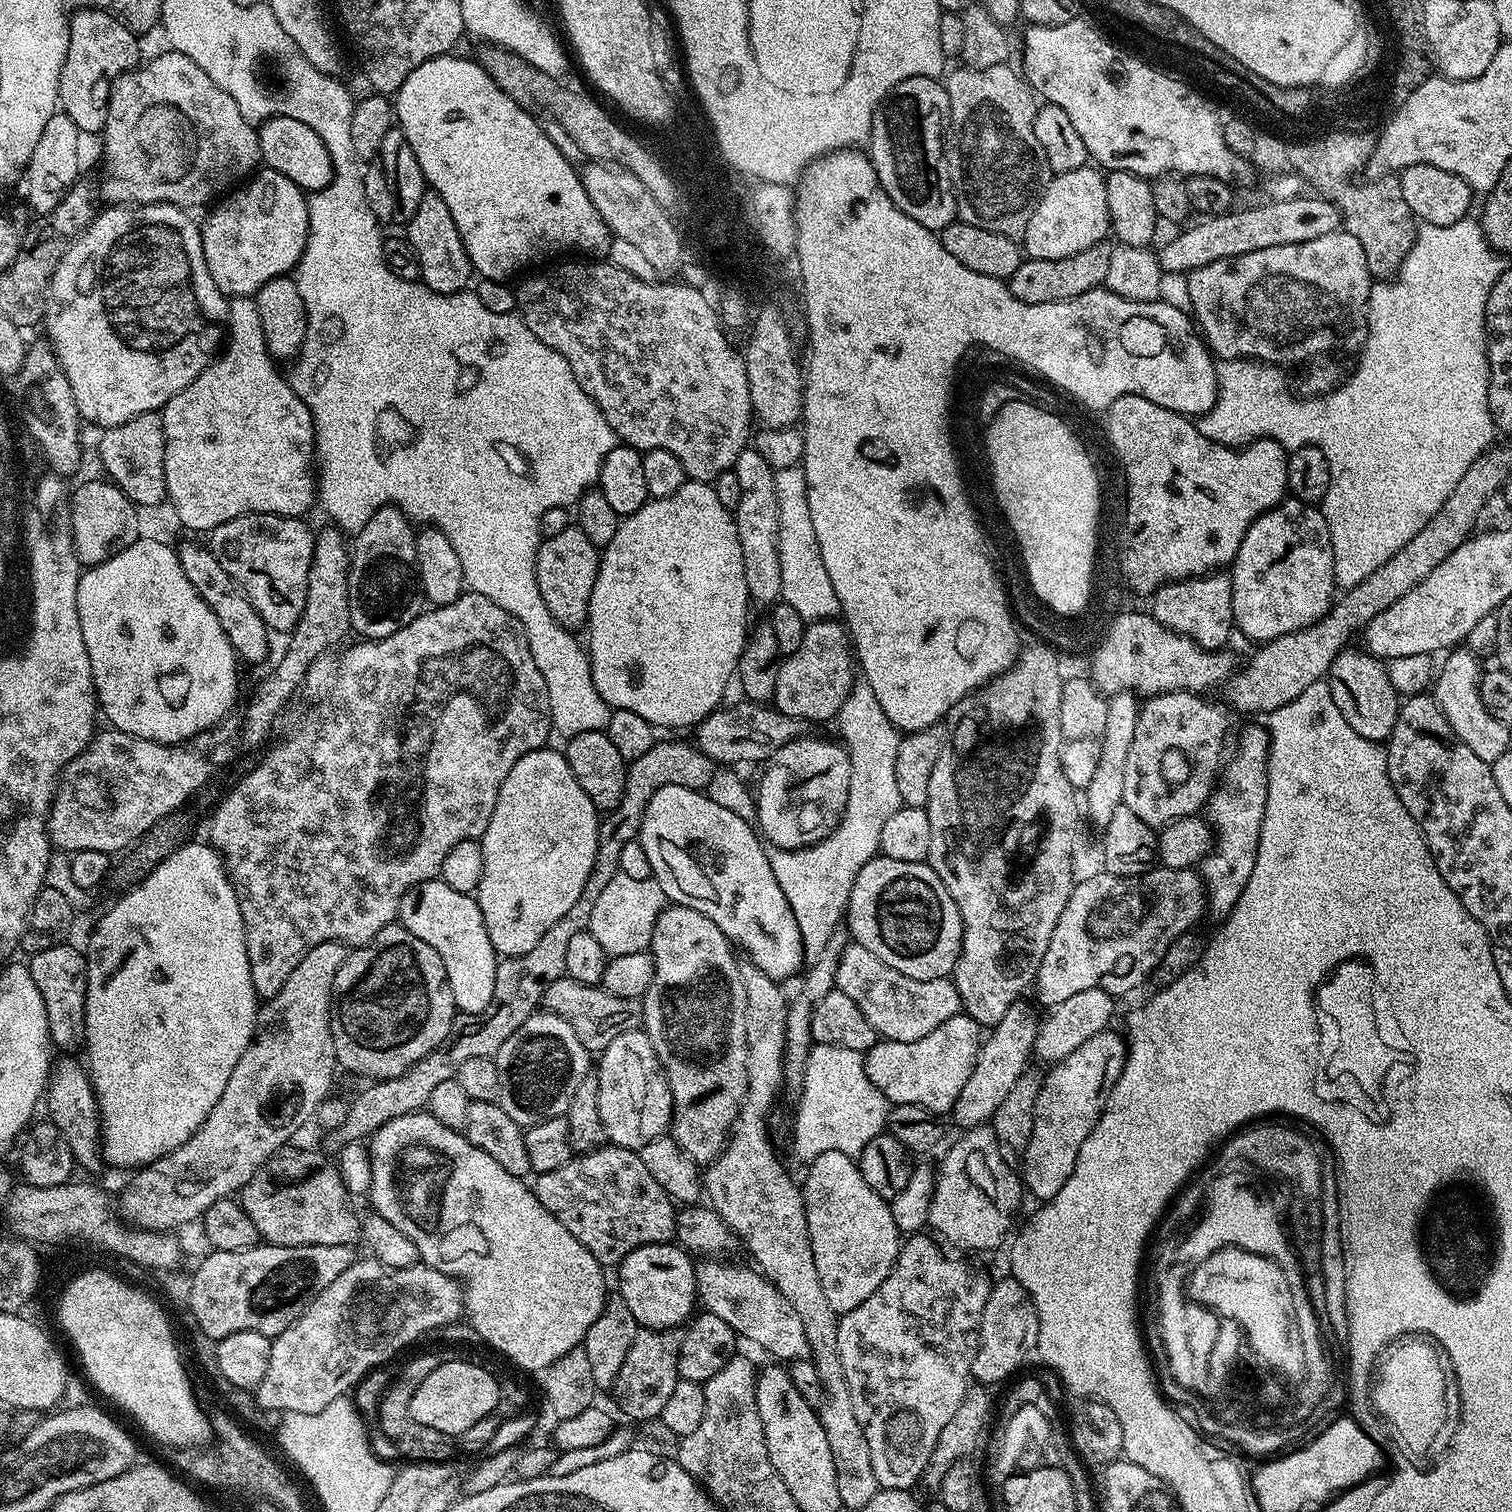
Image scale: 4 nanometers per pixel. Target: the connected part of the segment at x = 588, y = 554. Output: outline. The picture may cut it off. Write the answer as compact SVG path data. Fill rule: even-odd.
M570 526L553 536L541 539L536 550L536 581L542 594L542 602L546 602L546 610L558 622L569 630L583 629L588 623L590 610L590 594L594 590L596 575L600 569L600 552L582 534L578 526Z

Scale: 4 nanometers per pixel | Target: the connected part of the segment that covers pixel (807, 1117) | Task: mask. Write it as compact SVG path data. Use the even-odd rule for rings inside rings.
M817 1044L807 1056L803 1072L803 1088L798 1094L798 1108L794 1120L794 1154L802 1164L812 1163L814 1158L827 1150L856 1158L866 1148L870 1139L881 1135L887 1127L889 1102L866 1074L863 1053L845 1047Z

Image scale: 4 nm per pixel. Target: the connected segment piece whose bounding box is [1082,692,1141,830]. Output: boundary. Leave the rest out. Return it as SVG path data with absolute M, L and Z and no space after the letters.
M1113 692L1107 697L1106 731L1101 734L1102 754L1098 754L1098 767L1090 782L1082 790L1082 804L1086 816L1092 819L1096 830L1102 830L1114 818L1114 810L1124 802L1122 785L1126 778L1126 757L1130 754L1130 746L1134 743L1134 726L1138 726L1138 714L1141 701L1130 692Z

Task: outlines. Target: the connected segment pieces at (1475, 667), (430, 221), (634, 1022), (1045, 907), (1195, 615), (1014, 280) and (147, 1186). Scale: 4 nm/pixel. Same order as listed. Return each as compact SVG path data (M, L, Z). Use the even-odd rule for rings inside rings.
M1460 646L1449 651L1447 656L1448 661L1445 662L1444 669L1441 672L1439 669L1435 673L1434 683L1430 689L1431 695L1436 697L1438 706L1442 714L1446 714L1446 722L1450 722L1454 734L1458 734L1458 738L1466 742L1466 746L1470 746L1474 754L1478 754L1478 758L1492 764L1494 758L1509 751L1509 725L1498 722L1498 718L1494 718L1494 714L1490 714L1490 710L1486 710L1482 702L1480 697L1482 667L1480 668L1479 662L1476 661L1479 660L1477 653L1469 652L1467 647Z
M425 191L422 202L418 202L418 210L406 222L406 239L408 245L420 263L420 280L430 290L438 294L454 295L469 287L474 276L470 258L466 254L466 246L462 246L462 238L458 234L458 226L454 226L454 217L450 209L437 192ZM468 279L469 284L468 284Z
M567 974L559 976L550 986L546 986L542 1008L545 1012L558 1014L566 1022L570 1022L570 1030L582 1042L589 1054L599 1054L604 1051L618 1034L634 1032L641 1027L644 1018L644 1005L634 998L618 998L610 994L602 986L583 984Z
M1028 642L1008 671L994 677L969 696L962 697L943 721L942 754L938 754L938 762L934 762L934 770L930 774L930 794L926 805L930 818L930 850L927 863L932 865L938 878L942 878L942 886L950 890L950 898L954 898L958 914L962 918L962 950L958 954L956 969L952 971L950 979L960 995L963 1015L974 1018L974 1022L981 1026L997 1024L1002 1014L1006 1014L1006 1010L1010 1010L1010 1006L1014 1006L1021 999L1020 991L1035 981L1038 966L1046 954L1046 946L1050 946L1050 934L1054 934L1054 926L1058 926L1058 918L1062 918L1062 910L1066 910L1066 902L1072 893L1072 851L1076 848L1076 831L1080 828L1082 808L1078 803L1077 789L1073 788L1066 778L1064 763L1060 761L1064 727L1059 717L1059 703L1062 702L1065 681L1065 677L1060 676L1060 660L1061 657L1055 649L1047 643L1044 645Z
M1209 574L1194 576L1190 580L1174 580L1151 593L1150 614L1162 626L1190 638L1198 646L1209 650L1220 650L1234 636L1232 619L1232 582L1227 575Z
M1101 242L1089 246L1087 250L1078 250L1078 254L1070 254L1070 258L1042 258L1041 260L1021 259L1018 270L1009 276L1008 288L1027 304L1045 304L1046 302L1062 302L1070 298L1078 298L1078 294L1086 294L1090 290L1101 287L1108 267L1113 245Z
M327 940L311 948L306 954L306 958L302 958L302 962L298 962L298 966L294 966L294 970L290 973L290 978L286 978L282 990L278 990L278 994L273 1000L267 1001L267 1003L257 1011L256 1033L252 1035L250 1046L246 1046L242 1058L238 1058L238 1066L234 1066L234 1071L230 1074L230 1082L226 1082L226 1090L222 1094L222 1098L218 1098L218 1106L214 1106L214 1110L210 1110L210 1114L206 1118L204 1125L202 1125L189 1140L182 1142L182 1146L178 1146L170 1154L158 1158L153 1164L143 1165L139 1170L133 1171L131 1175L129 1175L132 1177L129 1178L128 1185L121 1190L120 1200L118 1196L118 1212L121 1217L127 1218L137 1228L145 1228L151 1232L167 1233L176 1230L172 1228L180 1228L183 1224L190 1223L191 1220L199 1221L201 1217L203 1217L205 1210L210 1206L214 1206L214 1202L229 1199L233 1194L239 1193L244 1184L250 1182L250 1178L253 1174L272 1156L277 1155L277 1153L287 1145L284 1143L286 1143L307 1120L309 1122L315 1117L319 1104L327 1099L333 1091L331 1090L332 1075L338 1072L336 1055L334 1054L334 1042L332 1041L332 983L338 974L338 970L342 966L345 955L345 945L341 944L338 940Z

